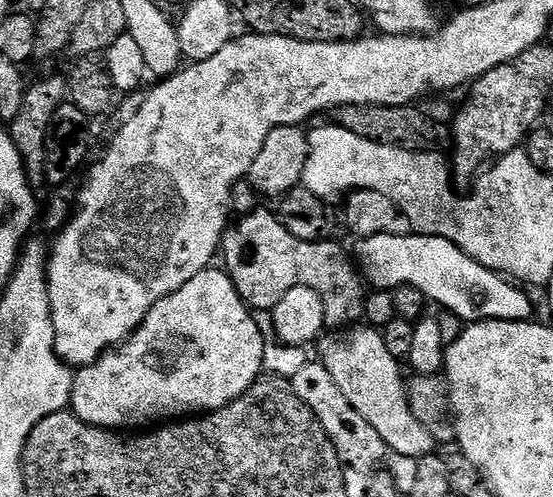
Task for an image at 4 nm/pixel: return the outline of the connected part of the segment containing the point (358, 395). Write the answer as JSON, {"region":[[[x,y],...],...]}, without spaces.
{"region":[[[359,325],[342,339],[342,334],[331,333],[320,338],[317,343],[319,347],[318,358],[329,369],[329,377],[341,394],[347,398],[349,405],[381,433],[381,441],[385,441],[388,452],[404,455],[410,461],[418,461],[436,450],[437,444],[431,438],[431,434],[413,417],[407,400],[407,389],[405,386],[405,375],[400,360],[385,349],[385,341],[382,334],[370,325]]]}

